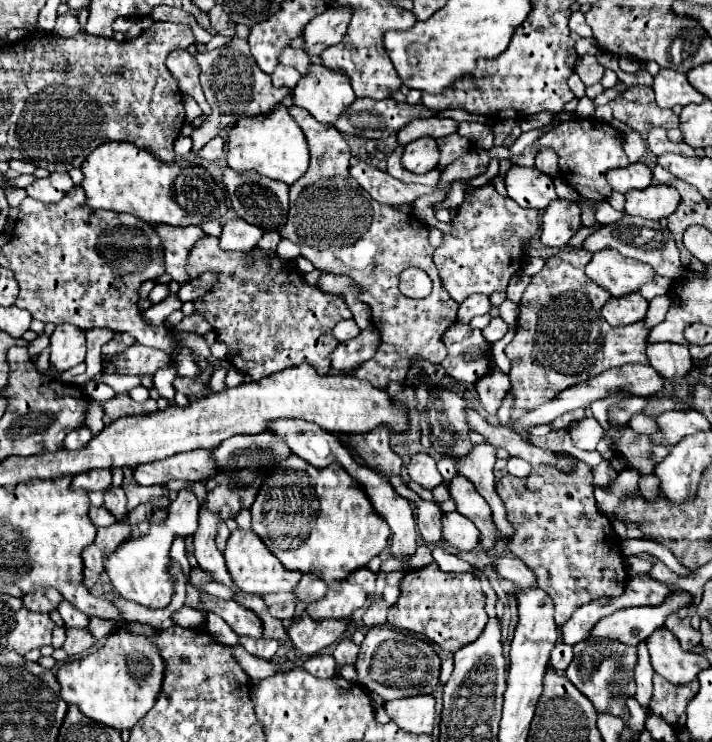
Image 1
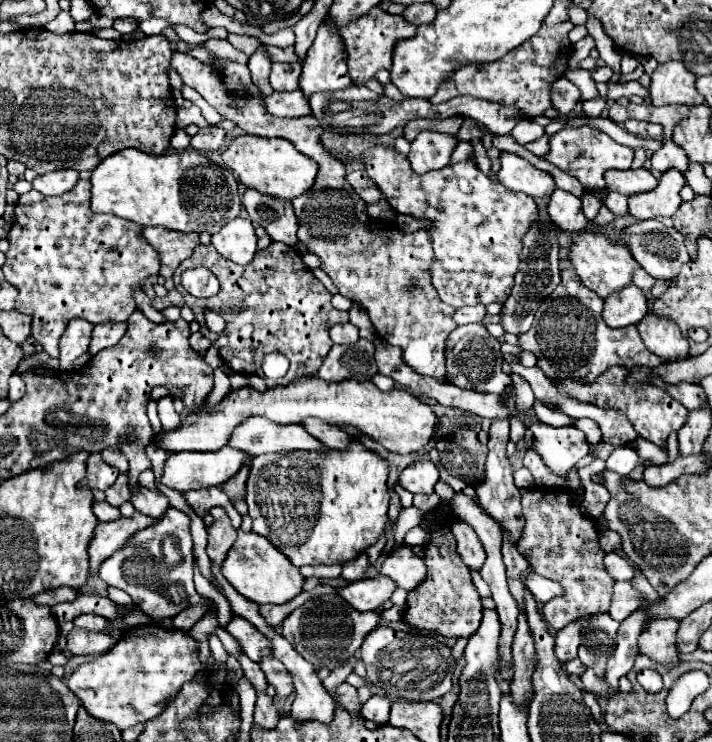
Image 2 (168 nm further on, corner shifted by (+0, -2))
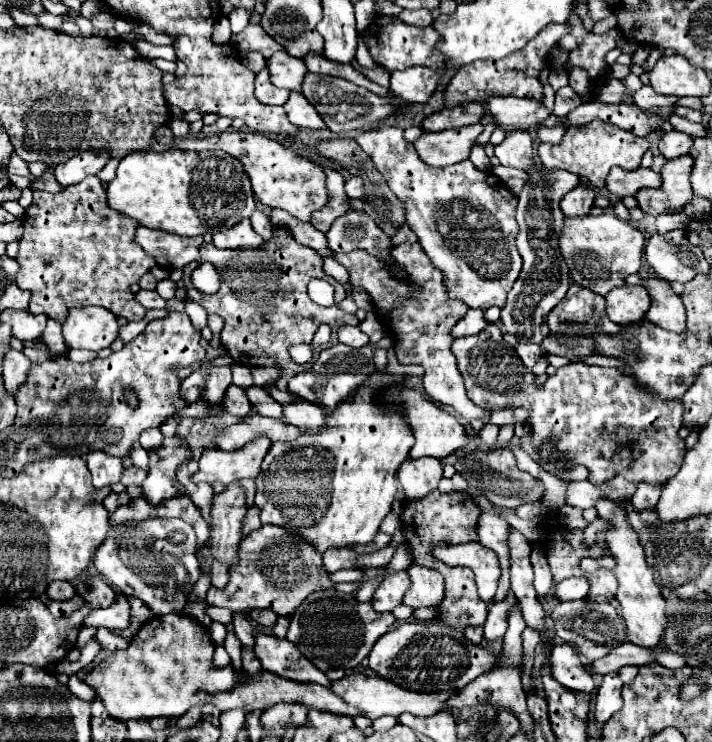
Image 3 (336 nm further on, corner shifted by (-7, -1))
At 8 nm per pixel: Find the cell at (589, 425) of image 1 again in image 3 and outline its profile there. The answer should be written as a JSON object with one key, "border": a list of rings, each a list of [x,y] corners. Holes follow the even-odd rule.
{"border":[[[506,408],[506,410],[496,410],[496,412],[492,412],[490,422],[492,422],[492,424],[498,424],[498,426],[512,424],[512,422],[514,422],[514,412],[512,412],[510,408]]]}

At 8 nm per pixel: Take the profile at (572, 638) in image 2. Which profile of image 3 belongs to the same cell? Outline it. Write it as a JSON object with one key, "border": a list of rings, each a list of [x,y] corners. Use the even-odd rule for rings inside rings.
{"border":[[[554,646],[550,652],[550,670],[552,678],[560,682],[564,688],[574,692],[594,692],[594,680],[592,674],[586,670],[586,666],[580,662],[576,650],[572,646]]]}

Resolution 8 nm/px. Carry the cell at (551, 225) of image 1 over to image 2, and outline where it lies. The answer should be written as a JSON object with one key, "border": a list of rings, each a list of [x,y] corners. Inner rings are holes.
{"border":[[[555,189],[553,195],[549,197],[547,213],[553,219],[553,225],[559,231],[569,233],[569,235],[585,231],[589,223],[581,211],[581,199],[561,189]]]}

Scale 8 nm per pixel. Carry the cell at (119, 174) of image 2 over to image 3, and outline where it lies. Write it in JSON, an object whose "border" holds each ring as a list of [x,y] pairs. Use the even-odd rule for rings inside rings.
{"border":[[[134,152],[120,160],[116,178],[108,182],[108,206],[134,218],[140,226],[180,236],[228,230],[256,210],[248,174],[226,152]]]}

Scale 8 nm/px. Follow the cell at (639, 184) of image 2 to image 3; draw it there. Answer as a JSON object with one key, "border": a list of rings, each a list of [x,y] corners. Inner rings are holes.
{"border":[[[612,168],[608,178],[606,178],[606,188],[610,194],[624,198],[624,196],[634,196],[640,188],[656,188],[660,186],[660,174],[656,174],[650,168],[638,168],[638,170],[622,170],[622,168]]]}

